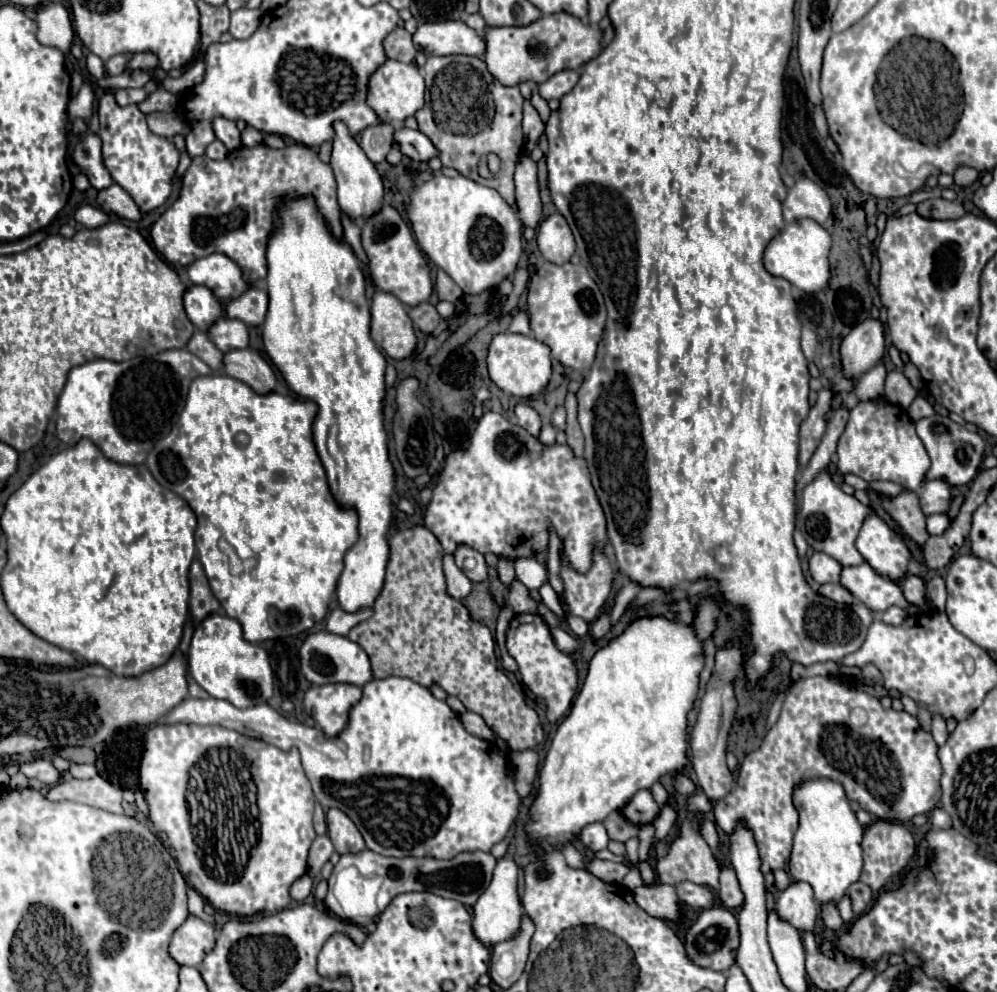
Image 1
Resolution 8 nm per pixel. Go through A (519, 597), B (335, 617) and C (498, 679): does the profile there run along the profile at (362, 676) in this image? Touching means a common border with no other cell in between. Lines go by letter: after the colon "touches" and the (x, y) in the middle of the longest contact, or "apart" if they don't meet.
A: apart
B: touches (333, 632)
C: touches (364, 651)

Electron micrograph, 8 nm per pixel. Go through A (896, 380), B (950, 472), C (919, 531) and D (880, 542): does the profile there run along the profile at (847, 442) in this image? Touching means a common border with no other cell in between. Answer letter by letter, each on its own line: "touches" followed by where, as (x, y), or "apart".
A: touches (894, 404)
B: touches (928, 459)
C: touches (918, 499)
D: apart

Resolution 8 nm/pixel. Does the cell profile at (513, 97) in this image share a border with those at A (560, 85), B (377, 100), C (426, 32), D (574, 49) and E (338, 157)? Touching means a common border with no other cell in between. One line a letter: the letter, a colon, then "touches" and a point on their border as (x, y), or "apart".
A: apart
B: touches (424, 91)
C: touches (455, 54)
D: touches (493, 76)
E: apart

